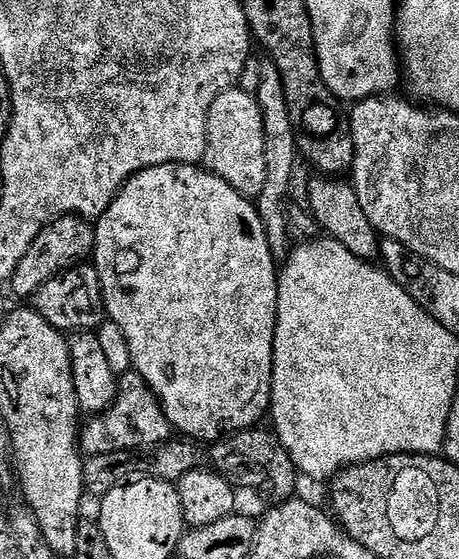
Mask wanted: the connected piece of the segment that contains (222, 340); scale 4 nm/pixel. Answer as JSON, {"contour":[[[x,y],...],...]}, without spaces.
{"contour":[[[158,165],[135,173],[119,188],[113,203],[94,222],[95,252],[93,264],[103,288],[103,307],[106,316],[125,335],[131,352],[134,372],[140,373],[157,395],[172,430],[195,443],[222,441],[232,433],[254,429],[259,420],[271,411],[271,387],[274,383],[275,328],[279,302],[279,274],[277,260],[270,250],[265,226],[256,209],[256,202],[238,193],[225,179],[194,165]]]}

